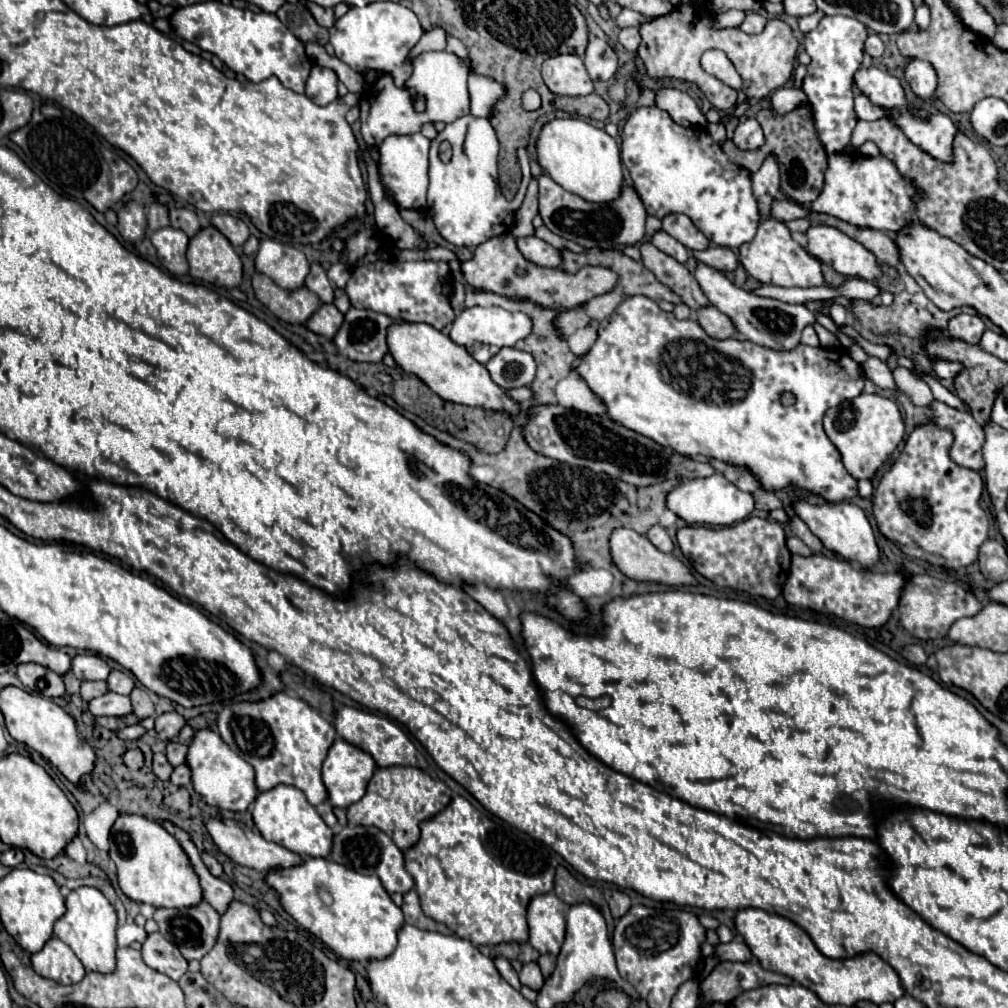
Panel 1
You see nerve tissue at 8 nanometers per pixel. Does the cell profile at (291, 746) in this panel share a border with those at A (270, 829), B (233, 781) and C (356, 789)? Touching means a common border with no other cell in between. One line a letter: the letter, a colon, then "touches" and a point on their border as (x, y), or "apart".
A: touches (293, 787)
B: touches (241, 757)
C: touches (321, 770)

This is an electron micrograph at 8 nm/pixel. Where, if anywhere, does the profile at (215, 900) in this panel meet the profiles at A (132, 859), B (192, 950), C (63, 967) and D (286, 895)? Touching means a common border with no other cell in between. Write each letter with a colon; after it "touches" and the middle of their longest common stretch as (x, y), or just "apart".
A: touches (188, 856)
B: touches (212, 907)
C: apart
D: apart

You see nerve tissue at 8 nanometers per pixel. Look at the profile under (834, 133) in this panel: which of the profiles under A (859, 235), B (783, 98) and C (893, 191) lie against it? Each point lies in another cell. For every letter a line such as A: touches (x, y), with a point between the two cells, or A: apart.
A: apart
B: touches (805, 93)
C: touches (838, 153)

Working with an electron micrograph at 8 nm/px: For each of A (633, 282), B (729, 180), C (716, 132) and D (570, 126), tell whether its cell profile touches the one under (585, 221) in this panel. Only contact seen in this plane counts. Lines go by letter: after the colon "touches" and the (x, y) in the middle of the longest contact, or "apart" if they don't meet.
A: touches (604, 248)
B: touches (639, 198)
C: apart
D: touches (579, 195)

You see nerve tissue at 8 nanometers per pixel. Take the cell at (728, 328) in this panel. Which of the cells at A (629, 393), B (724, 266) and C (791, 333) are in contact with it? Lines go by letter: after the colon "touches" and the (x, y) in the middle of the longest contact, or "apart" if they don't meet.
A: touches (709, 335)
B: apart
C: touches (728, 316)

